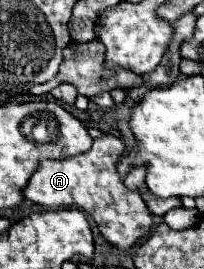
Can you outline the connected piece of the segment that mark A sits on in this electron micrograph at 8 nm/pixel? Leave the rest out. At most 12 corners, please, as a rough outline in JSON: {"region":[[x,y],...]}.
{"region":[[124,144],[42,158],[22,196],[82,210],[118,250],[150,234],[152,214],[118,178]]}

